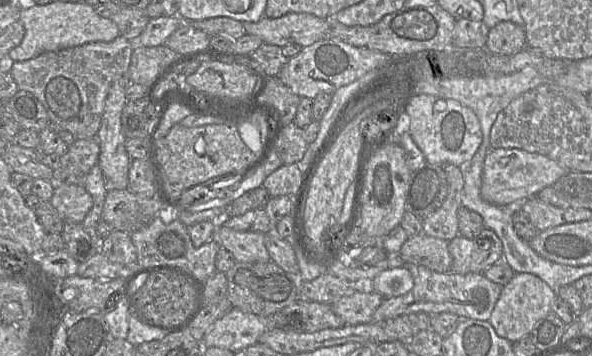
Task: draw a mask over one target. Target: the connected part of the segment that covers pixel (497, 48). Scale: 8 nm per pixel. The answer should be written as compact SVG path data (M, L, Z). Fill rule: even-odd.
M501 21L488 31L485 50L496 55L514 55L526 45L525 31L510 21Z

